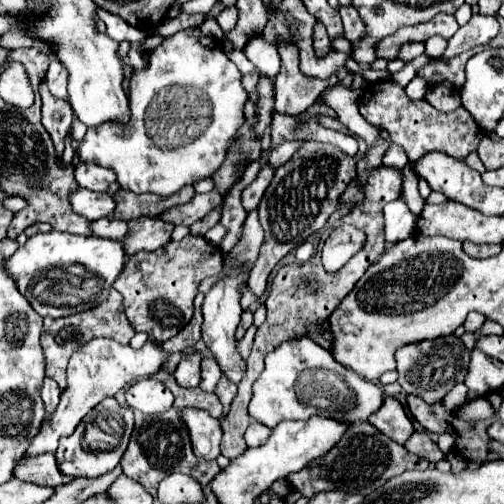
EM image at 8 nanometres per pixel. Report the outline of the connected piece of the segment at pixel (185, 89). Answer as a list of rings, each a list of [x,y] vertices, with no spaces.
[[[184,29],[184,31],[178,31],[176,35],[172,37],[166,37],[164,43],[160,47],[156,47],[150,57],[148,57],[148,67],[140,73],[134,73],[132,75],[132,81],[130,81],[130,109],[132,109],[132,119],[130,119],[130,127],[126,131],[122,131],[122,127],[110,127],[110,123],[102,123],[102,127],[92,127],[88,129],[86,137],[78,143],[78,149],[76,149],[76,155],[82,163],[96,163],[96,165],[102,165],[102,167],[108,167],[116,173],[118,177],[118,183],[120,187],[132,191],[132,193],[154,193],[154,195],[160,195],[160,197],[170,197],[174,193],[178,193],[184,185],[188,183],[196,183],[204,177],[210,177],[220,165],[222,165],[222,159],[224,159],[224,153],[226,153],[226,147],[232,145],[234,141],[234,135],[238,135],[238,127],[244,123],[244,103],[248,101],[248,95],[246,95],[246,89],[242,87],[242,73],[238,71],[238,67],[226,57],[224,53],[224,47],[220,41],[212,39],[212,37],[204,37],[200,29]]]

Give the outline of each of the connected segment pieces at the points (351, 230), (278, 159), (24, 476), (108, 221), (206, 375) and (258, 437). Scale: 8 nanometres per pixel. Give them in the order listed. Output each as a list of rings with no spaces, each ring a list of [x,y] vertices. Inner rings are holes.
[[[338,225],[326,239],[324,249],[322,249],[322,265],[326,271],[334,273],[340,267],[344,267],[344,263],[356,253],[360,251],[364,245],[364,235],[362,231],[358,231],[356,227],[350,225]]]
[[[298,141],[298,143],[282,143],[280,147],[276,147],[276,149],[272,149],[270,151],[270,161],[268,161],[268,165],[270,167],[280,167],[280,165],[284,165],[292,155],[294,155],[294,151],[298,151],[298,147],[300,147],[302,143]]]
[[[42,453],[34,457],[22,455],[16,461],[14,477],[28,483],[36,483],[36,485],[46,485],[46,487],[58,487],[66,481],[72,481],[72,479],[66,479],[66,475],[58,471],[54,453]]]
[[[104,217],[104,219],[92,221],[92,223],[90,223],[90,229],[92,229],[94,235],[98,235],[98,237],[116,239],[116,241],[120,241],[120,239],[126,235],[126,231],[128,231],[128,227],[126,227],[124,221],[116,221],[116,219],[112,219],[112,217]]]
[[[204,359],[202,361],[202,381],[200,381],[200,389],[214,393],[216,385],[222,377],[222,369],[218,367],[218,363],[214,363],[212,359]]]
[[[252,421],[250,427],[244,433],[244,439],[246,439],[246,445],[248,447],[258,447],[258,445],[264,443],[266,435],[270,435],[270,429],[266,425],[258,423],[258,421]]]

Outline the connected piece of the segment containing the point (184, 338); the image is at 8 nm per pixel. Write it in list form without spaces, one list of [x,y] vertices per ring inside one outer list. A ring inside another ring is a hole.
[[[198,293],[196,301],[194,301],[194,319],[190,319],[190,323],[174,339],[168,339],[166,343],[162,343],[162,347],[166,347],[166,351],[180,353],[188,345],[194,345],[196,341],[200,341],[200,335],[202,335],[202,331],[200,331],[200,327],[202,327],[202,311],[200,311],[202,299],[204,299],[204,295]]]

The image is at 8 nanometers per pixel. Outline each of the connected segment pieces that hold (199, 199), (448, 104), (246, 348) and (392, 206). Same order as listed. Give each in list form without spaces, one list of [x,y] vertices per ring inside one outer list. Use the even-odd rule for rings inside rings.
[[[212,189],[208,193],[202,195],[194,195],[192,201],[178,205],[178,207],[170,207],[166,209],[160,217],[172,225],[192,225],[194,221],[202,219],[210,209],[214,209],[218,203],[222,201],[222,195]]]
[[[434,85],[434,87],[430,87],[424,99],[426,99],[430,105],[434,105],[438,111],[444,111],[444,113],[454,111],[454,109],[458,109],[458,107],[462,105],[460,93],[458,93],[456,89],[448,89],[448,87],[444,87],[444,85]]]
[[[252,325],[247,330],[244,337],[237,341],[238,351],[244,360],[246,360],[248,355],[250,355],[256,331],[257,327]]]
[[[392,201],[384,207],[384,233],[386,233],[386,243],[394,245],[400,243],[408,237],[414,235],[414,223],[416,223],[416,215],[410,213],[410,209],[406,207],[404,201]]]

